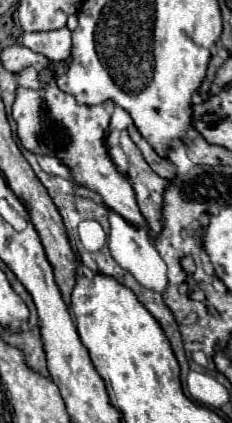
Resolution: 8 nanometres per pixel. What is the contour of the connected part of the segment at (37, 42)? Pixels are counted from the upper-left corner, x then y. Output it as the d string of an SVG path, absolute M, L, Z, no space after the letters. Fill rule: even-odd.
M60 28L52 32L24 32L18 36L18 44L54 62L66 60L72 50L72 38L68 28Z

